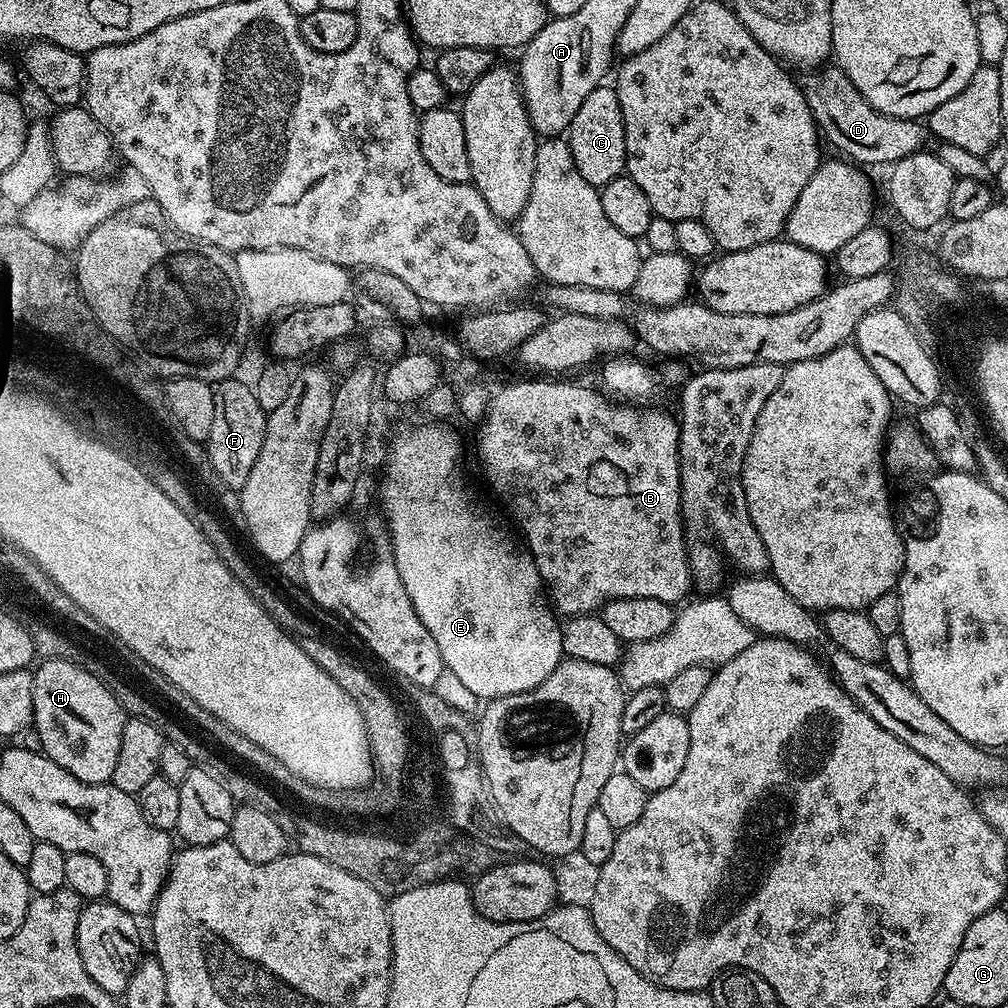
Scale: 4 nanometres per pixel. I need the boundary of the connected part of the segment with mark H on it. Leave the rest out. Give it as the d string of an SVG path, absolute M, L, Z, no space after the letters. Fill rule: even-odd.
M68 658L44 660L41 668L35 669L32 722L42 738L45 756L84 784L106 784L114 774L114 762L118 762L126 715L105 681L72 662Z

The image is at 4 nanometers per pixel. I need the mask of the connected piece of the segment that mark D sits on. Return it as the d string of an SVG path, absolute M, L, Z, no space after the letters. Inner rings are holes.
M826 64L799 79L807 105L812 110L817 129L823 137L836 146L845 157L851 161L865 166L885 164L890 166L914 152L921 151L923 147L925 129L919 121L896 119L874 110L866 98L844 71L837 65Z

